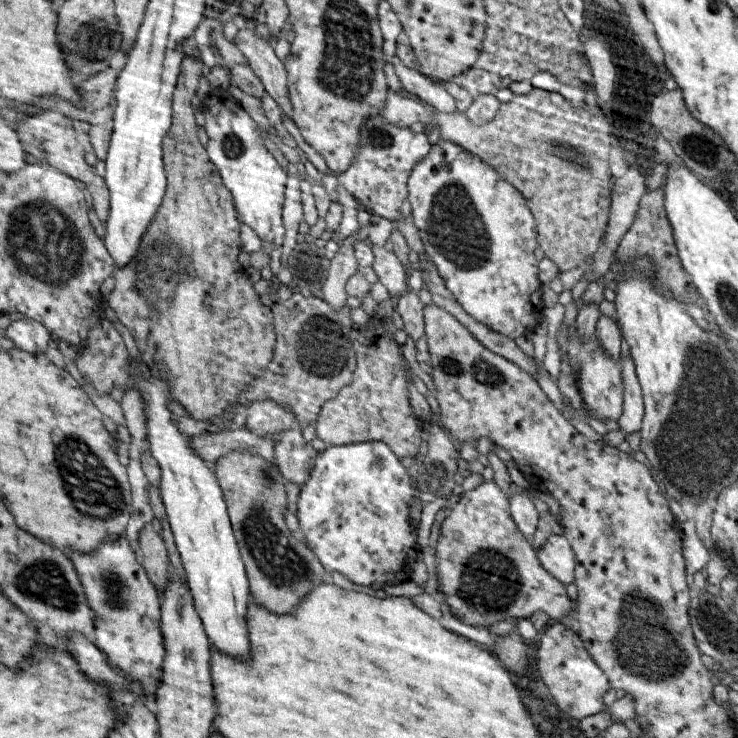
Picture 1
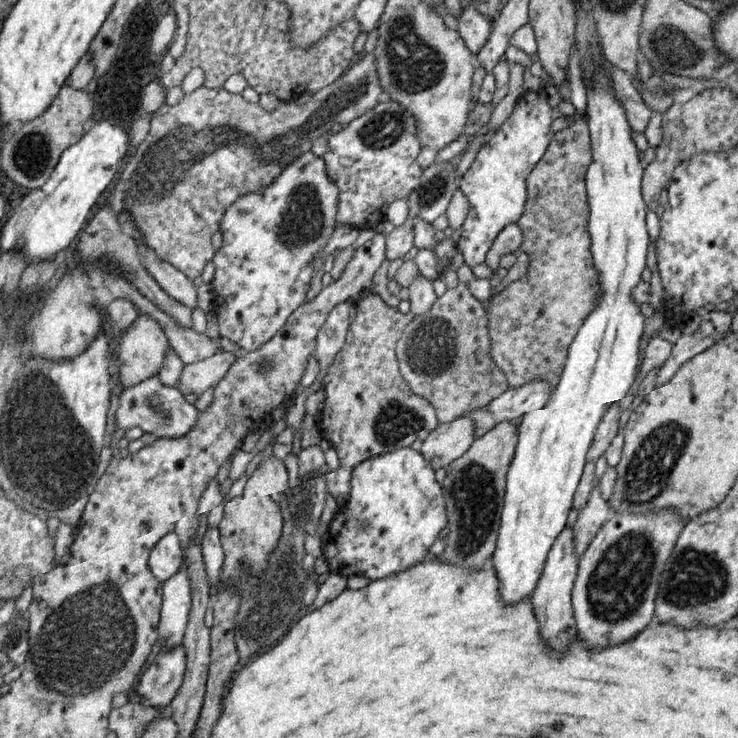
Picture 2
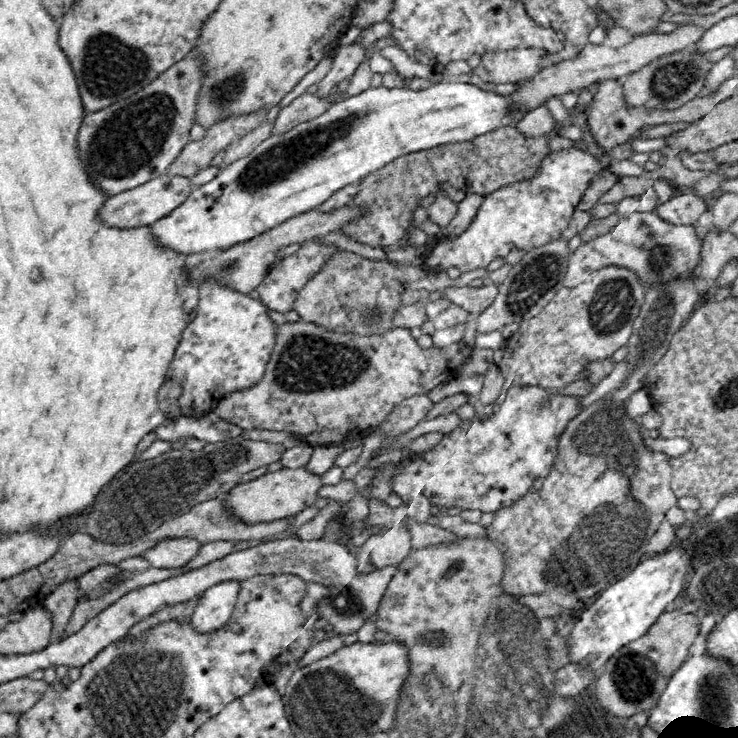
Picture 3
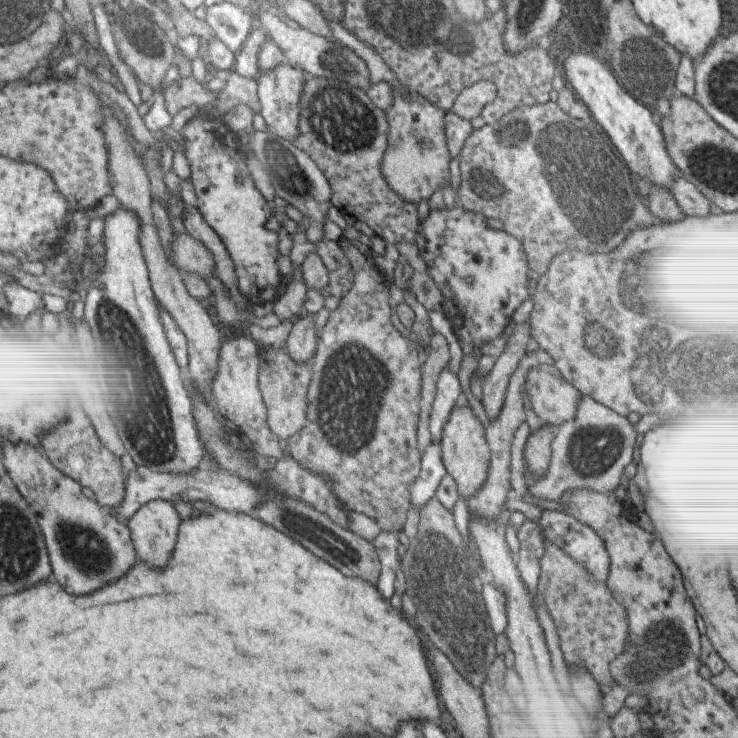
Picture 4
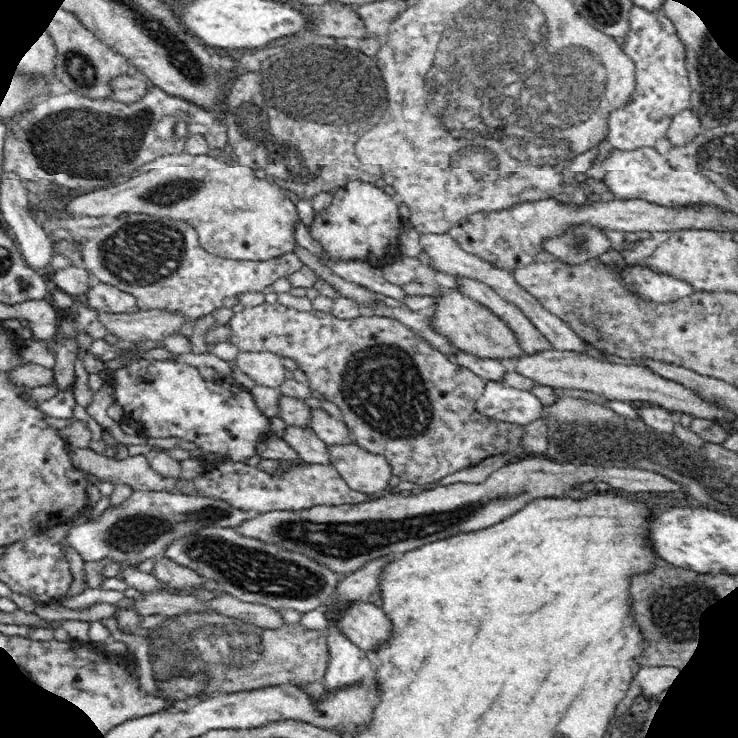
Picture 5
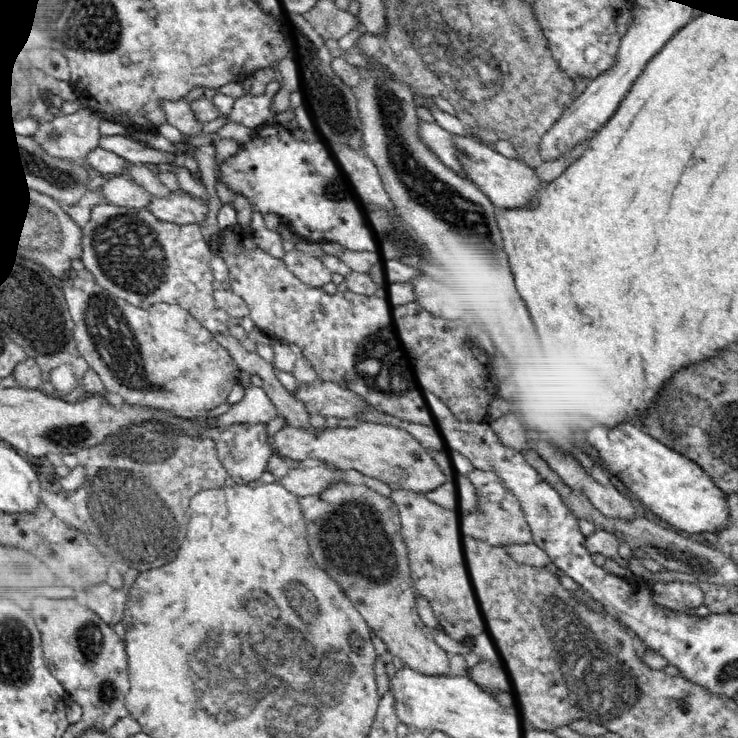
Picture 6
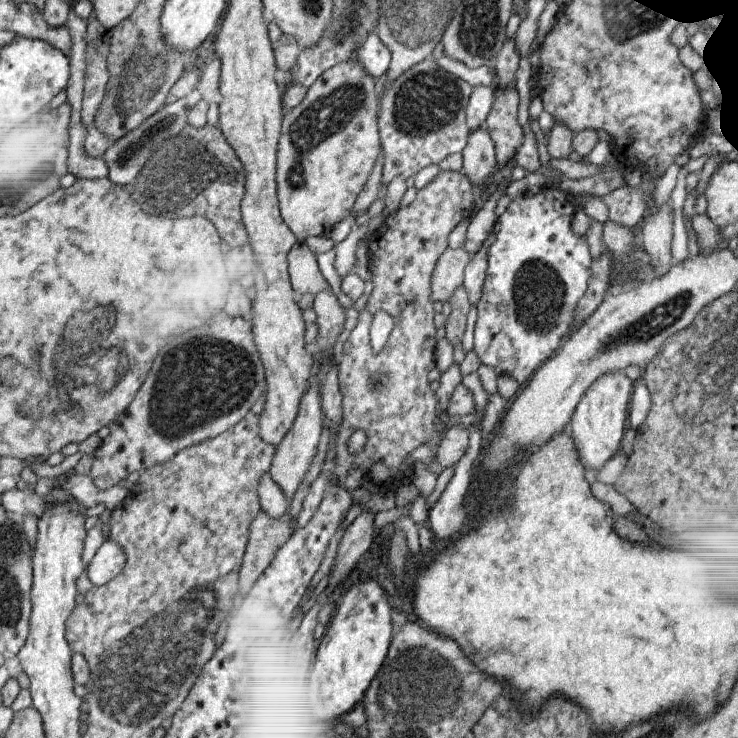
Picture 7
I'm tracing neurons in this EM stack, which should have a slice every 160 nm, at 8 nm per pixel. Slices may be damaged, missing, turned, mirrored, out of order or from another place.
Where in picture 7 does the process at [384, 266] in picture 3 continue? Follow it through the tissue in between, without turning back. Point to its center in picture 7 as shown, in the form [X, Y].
[455, 442]

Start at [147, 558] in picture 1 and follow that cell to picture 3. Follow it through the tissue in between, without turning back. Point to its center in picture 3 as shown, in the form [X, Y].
[195, 156]

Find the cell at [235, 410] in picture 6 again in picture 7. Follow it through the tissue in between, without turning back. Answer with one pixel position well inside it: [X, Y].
[307, 279]

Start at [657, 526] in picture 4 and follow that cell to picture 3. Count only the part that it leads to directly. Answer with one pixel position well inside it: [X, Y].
[249, 730]

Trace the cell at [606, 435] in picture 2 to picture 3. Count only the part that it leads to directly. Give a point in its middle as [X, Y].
[307, 107]

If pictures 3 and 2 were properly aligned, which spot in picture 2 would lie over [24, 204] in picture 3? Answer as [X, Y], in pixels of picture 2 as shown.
[585, 678]

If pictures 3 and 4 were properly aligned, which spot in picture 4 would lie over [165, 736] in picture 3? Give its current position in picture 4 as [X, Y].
[691, 624]

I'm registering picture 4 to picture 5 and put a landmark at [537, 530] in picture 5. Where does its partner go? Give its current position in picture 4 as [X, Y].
[328, 591]

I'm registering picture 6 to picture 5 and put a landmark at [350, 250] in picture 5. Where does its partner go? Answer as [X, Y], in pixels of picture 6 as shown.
[268, 422]

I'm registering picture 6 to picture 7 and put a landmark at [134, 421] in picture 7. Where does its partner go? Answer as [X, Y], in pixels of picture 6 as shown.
[371, 605]

